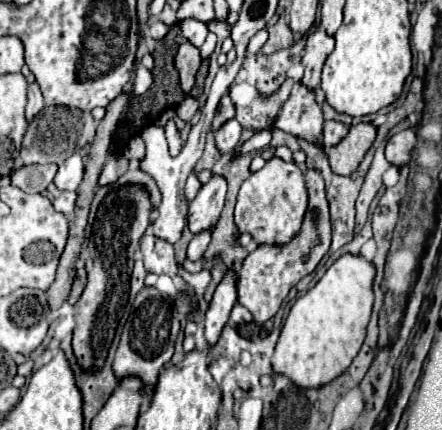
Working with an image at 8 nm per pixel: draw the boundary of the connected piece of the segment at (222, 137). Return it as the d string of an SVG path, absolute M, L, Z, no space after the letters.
M230 119L226 121L218 131L216 131L216 147L220 153L228 153L230 149L236 147L236 143L240 141L240 133L242 133L242 127L236 119Z

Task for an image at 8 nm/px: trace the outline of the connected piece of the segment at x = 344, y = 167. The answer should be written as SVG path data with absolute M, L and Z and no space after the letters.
M356 123L348 129L348 135L330 149L328 159L336 175L350 175L358 169L366 151L376 139L376 127L372 123Z

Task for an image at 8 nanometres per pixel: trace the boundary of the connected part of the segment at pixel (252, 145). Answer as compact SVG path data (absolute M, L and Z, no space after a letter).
M270 129L256 133L254 137L243 142L239 149L239 154L246 154L254 150L260 150L268 146L270 143Z

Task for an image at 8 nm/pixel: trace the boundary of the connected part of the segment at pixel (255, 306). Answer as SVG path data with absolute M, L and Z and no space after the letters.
M308 169L306 171L306 189L310 195L308 211L304 215L304 223L300 229L300 235L292 239L292 243L284 247L268 245L268 247L256 247L246 257L242 271L240 271L240 285L238 285L238 303L242 303L252 315L258 325L272 319L276 311L280 309L284 297L288 291L308 273L316 269L320 259L330 247L330 215L328 215L328 201L324 193L324 179L318 171Z

